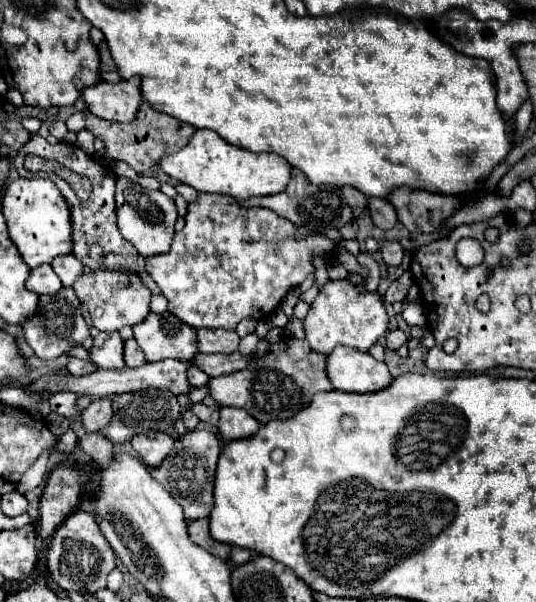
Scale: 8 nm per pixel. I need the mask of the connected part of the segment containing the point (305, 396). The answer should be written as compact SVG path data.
M281 337L277 343L261 339L257 355L257 361L249 363L243 371L209 379L209 395L225 407L241 407L249 411L263 425L273 419L295 417L311 403L315 393L333 389L325 371L327 359L321 353L313 353L307 339Z

